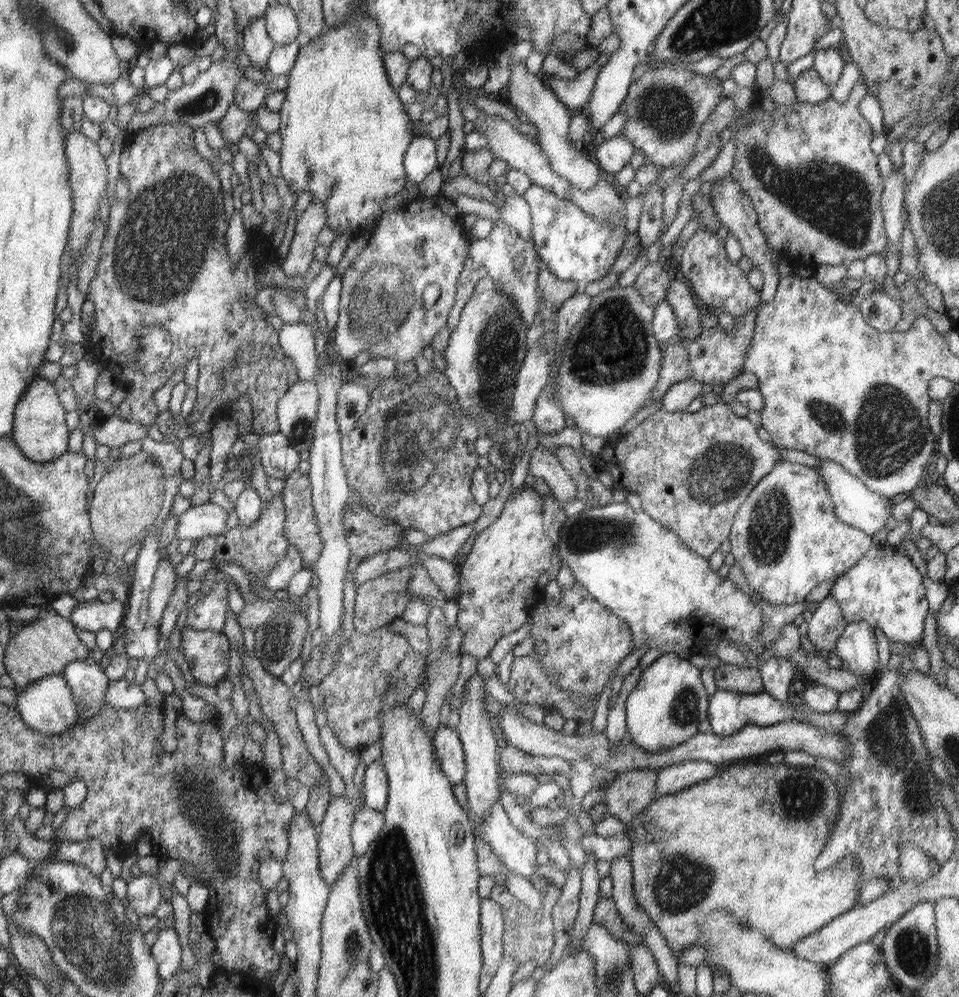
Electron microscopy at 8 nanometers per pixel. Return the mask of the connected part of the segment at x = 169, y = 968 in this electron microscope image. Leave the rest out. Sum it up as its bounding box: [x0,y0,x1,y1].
[149,926,182,981]

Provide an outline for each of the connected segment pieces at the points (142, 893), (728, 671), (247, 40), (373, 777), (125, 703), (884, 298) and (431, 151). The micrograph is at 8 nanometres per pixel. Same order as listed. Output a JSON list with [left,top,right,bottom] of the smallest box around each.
[[126,873,163,916],[714,662,765,694],[242,18,275,70],[363,762,388,812],[102,679,146,710],[859,287,902,332],[403,135,438,182]]

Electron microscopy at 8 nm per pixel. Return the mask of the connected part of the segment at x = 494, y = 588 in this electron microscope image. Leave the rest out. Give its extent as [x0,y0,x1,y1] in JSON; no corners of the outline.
[457,486,566,659]

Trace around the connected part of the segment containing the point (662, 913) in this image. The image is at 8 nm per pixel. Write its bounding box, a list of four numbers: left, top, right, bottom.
[626,761,863,956]

